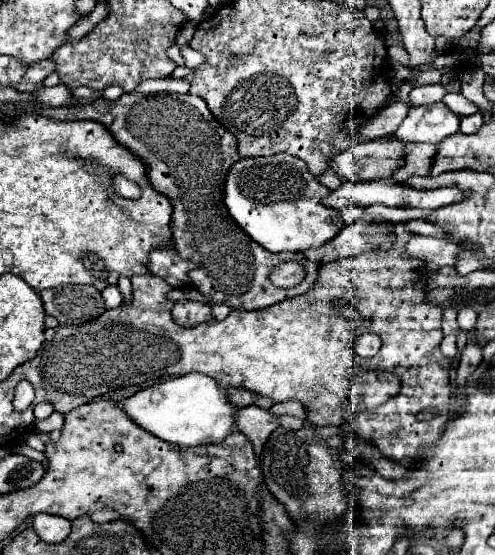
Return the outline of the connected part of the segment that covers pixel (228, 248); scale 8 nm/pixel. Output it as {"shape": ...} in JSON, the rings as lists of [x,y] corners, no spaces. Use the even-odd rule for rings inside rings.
{"shape":[[[125,93],[115,101],[95,99],[79,107],[37,107],[33,111],[59,121],[99,121],[121,145],[145,161],[151,185],[159,193],[167,195],[173,203],[171,229],[175,237],[175,249],[181,253],[181,257],[189,257],[189,261],[197,265],[197,269],[189,273],[189,279],[193,287],[209,299],[209,303],[225,303],[231,309],[255,311],[301,295],[315,283],[315,261],[309,261],[299,253],[269,253],[249,235],[245,235],[245,231],[229,217],[223,195],[225,177],[235,161],[241,159],[237,153],[237,137],[211,115],[201,97],[189,93]],[[289,259],[303,263],[307,275],[297,287],[277,289],[271,285],[269,275],[277,263]]]}

